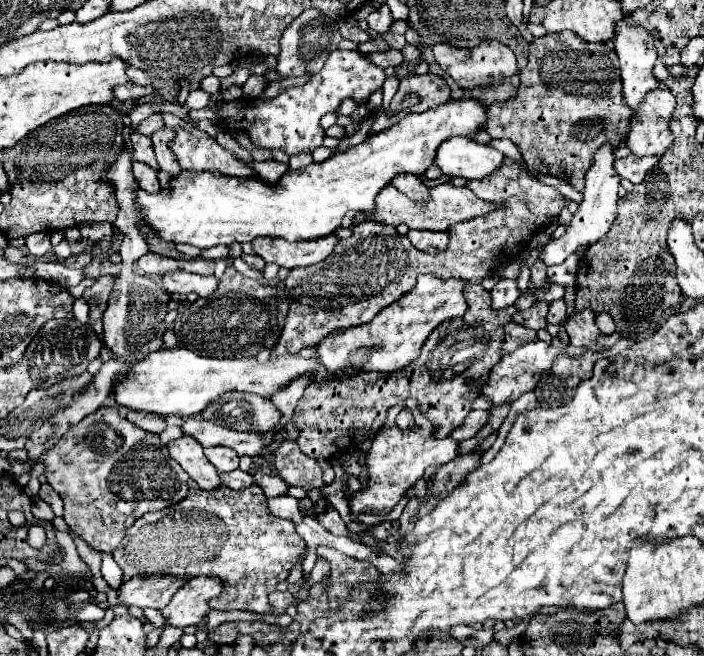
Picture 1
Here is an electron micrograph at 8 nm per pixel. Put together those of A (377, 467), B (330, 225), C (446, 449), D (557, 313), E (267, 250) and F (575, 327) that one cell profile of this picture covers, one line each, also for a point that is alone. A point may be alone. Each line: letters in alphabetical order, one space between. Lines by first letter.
A C
B
D
E
F

